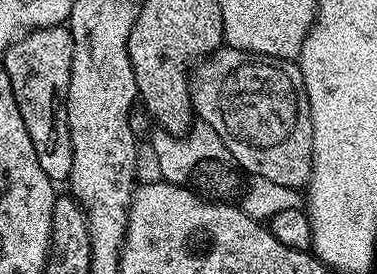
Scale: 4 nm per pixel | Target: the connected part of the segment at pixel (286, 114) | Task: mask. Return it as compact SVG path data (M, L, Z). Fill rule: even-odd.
M220 47L216 49L215 52L207 54L206 57L202 58L202 60L194 66L189 80L191 82L191 108L194 116L198 118L202 124L213 127L213 131L217 131L217 135L225 143L228 158L230 158L244 174L250 175L251 177L269 179L269 183L281 183L281 187L289 187L290 189L302 190L304 186L306 186L307 182L311 179L313 123L311 122L311 108L309 107L309 99L305 91L303 76L301 75L298 64L296 64L294 60L286 61L285 59L266 57L265 55L257 55L249 51L241 51L240 49Z

